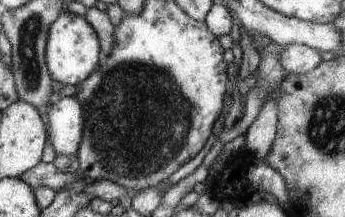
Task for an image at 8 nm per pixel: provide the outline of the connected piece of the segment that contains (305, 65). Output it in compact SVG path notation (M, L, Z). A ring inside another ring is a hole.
M288 44L280 51L278 63L286 74L302 74L322 61L320 51L302 44Z

